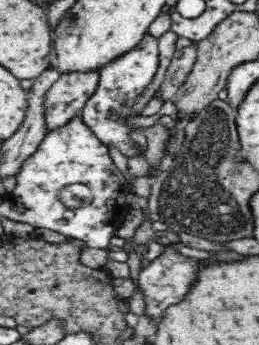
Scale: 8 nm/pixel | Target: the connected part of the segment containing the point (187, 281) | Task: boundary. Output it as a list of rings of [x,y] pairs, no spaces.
[[[178,246],[166,248],[162,256],[158,256],[150,262],[149,266],[144,267],[138,274],[137,285],[141,294],[144,296],[144,315],[153,322],[161,318],[163,312],[180,300],[190,291],[190,286],[194,284],[196,270],[204,264],[205,261],[198,261],[192,258],[184,258],[177,252]]]

